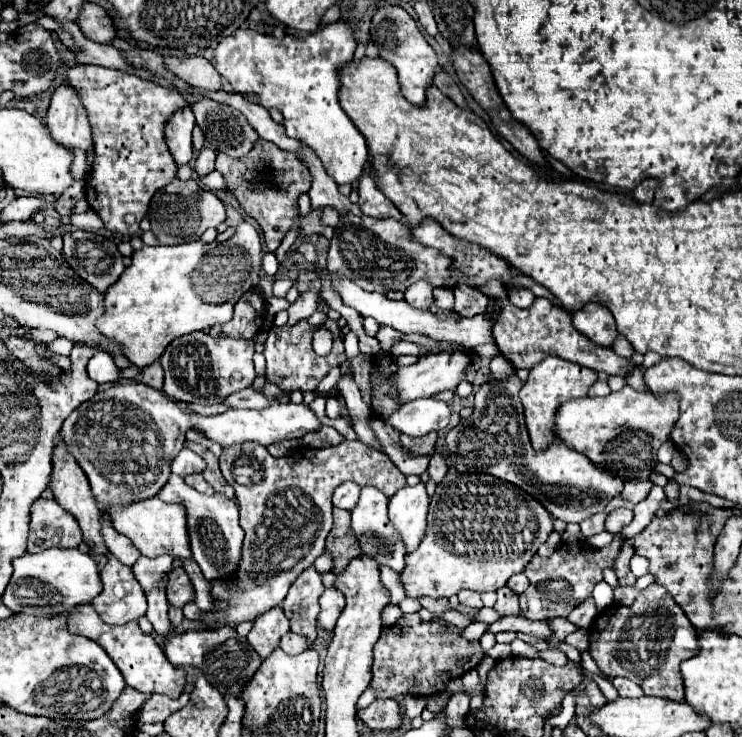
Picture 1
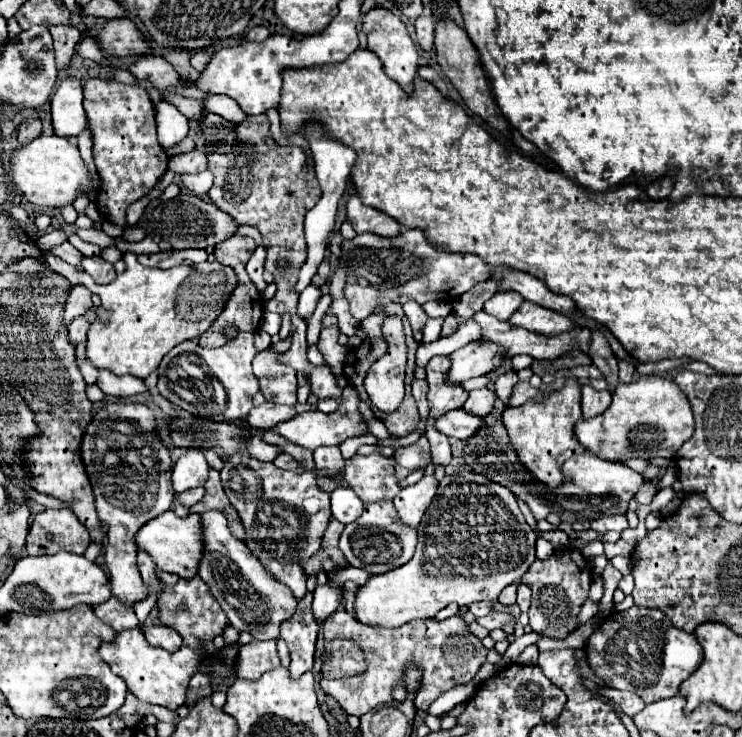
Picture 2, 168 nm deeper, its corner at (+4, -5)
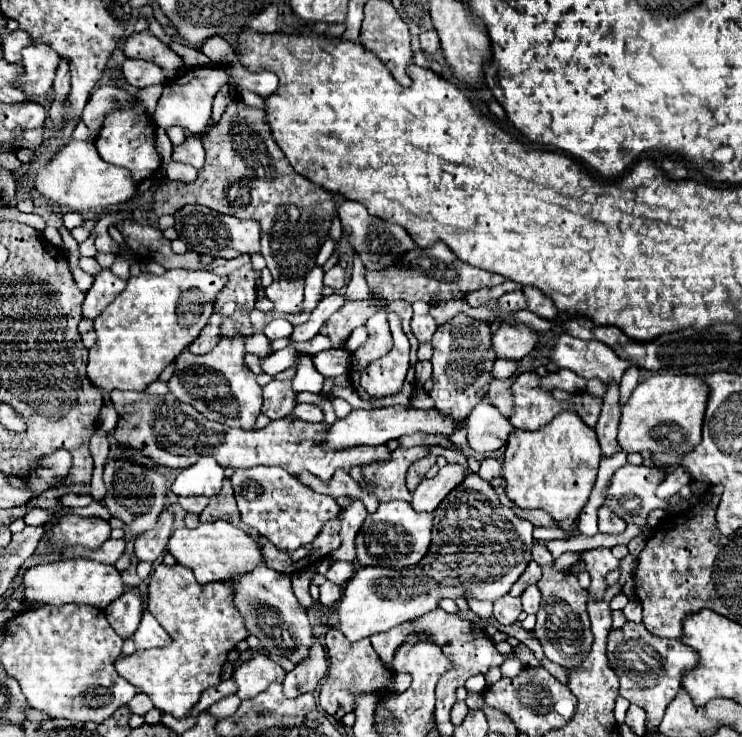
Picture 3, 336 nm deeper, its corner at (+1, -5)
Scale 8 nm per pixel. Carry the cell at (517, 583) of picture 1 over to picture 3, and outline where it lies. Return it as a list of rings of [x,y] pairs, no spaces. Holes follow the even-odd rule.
[[[529,586],[529,588],[523,592],[521,602],[523,602],[523,610],[525,610],[527,614],[537,614],[539,604],[541,604],[541,594],[539,594],[537,586]]]

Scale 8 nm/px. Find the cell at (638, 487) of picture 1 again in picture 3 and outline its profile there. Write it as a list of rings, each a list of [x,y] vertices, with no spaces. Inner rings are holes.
[[[677,468],[675,472],[667,474],[665,480],[659,484],[659,488],[657,488],[657,496],[663,498],[663,500],[669,500],[669,498],[675,496],[675,494],[679,492],[679,488],[685,486],[685,484],[689,484],[689,474],[685,474],[683,468]]]

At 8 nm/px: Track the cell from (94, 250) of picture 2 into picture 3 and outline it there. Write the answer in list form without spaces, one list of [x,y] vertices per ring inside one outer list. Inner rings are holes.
[[[101,270],[89,288],[85,302],[83,302],[83,318],[85,320],[95,320],[103,308],[125,288],[125,280],[117,280],[111,270]]]

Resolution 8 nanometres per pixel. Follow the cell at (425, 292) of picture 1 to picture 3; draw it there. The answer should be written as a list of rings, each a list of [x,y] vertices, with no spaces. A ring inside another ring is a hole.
[[[425,314],[425,316],[413,316],[411,330],[413,330],[413,334],[417,336],[419,342],[427,342],[435,334],[437,324],[435,324],[435,320],[429,314]]]

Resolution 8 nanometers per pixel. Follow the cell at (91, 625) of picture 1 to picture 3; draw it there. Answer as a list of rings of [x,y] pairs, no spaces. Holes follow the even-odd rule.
[[[179,564],[157,566],[149,582],[147,608],[171,634],[173,644],[165,648],[137,650],[131,656],[119,656],[115,670],[147,694],[155,708],[175,718],[185,718],[197,704],[201,692],[221,682],[221,664],[225,662],[227,652],[233,650],[239,640],[245,640],[249,632],[233,604],[229,582],[219,580],[197,584],[193,572]]]

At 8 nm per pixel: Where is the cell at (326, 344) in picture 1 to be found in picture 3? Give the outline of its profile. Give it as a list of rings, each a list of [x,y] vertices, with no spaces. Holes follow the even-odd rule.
[[[315,266],[309,274],[309,278],[305,278],[305,310],[303,312],[313,312],[315,306],[321,302],[323,298],[323,270],[319,266]]]

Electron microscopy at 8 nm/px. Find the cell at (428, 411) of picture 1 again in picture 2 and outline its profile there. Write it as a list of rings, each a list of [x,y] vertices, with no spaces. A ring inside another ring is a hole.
[[[452,410],[448,414],[444,414],[442,418],[436,420],[436,428],[446,434],[446,436],[454,436],[458,440],[466,440],[472,438],[480,428],[484,426],[484,418],[470,414],[466,410]]]

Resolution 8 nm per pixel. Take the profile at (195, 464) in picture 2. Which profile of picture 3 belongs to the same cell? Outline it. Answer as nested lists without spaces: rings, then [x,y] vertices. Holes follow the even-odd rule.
[[[201,456],[193,466],[181,468],[171,490],[175,496],[213,496],[221,492],[223,468],[209,456]]]

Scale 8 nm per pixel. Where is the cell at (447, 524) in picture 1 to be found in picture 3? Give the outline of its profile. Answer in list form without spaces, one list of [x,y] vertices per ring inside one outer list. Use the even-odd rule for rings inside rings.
[[[475,474],[475,488],[469,488],[461,482],[453,488],[445,500],[433,512],[433,532],[431,532],[431,546],[429,552],[423,556],[415,566],[409,568],[381,568],[381,566],[367,566],[359,568],[353,578],[347,582],[343,600],[335,608],[339,614],[339,630],[351,640],[357,642],[371,634],[379,634],[391,630],[403,622],[411,622],[423,614],[429,614],[439,608],[443,598],[465,598],[465,600],[489,600],[495,602],[497,598],[505,596],[509,588],[517,582],[523,574],[527,564],[531,562],[531,548],[533,548],[533,524],[529,520],[521,520],[515,516],[513,508],[503,506],[495,488],[481,480]]]

